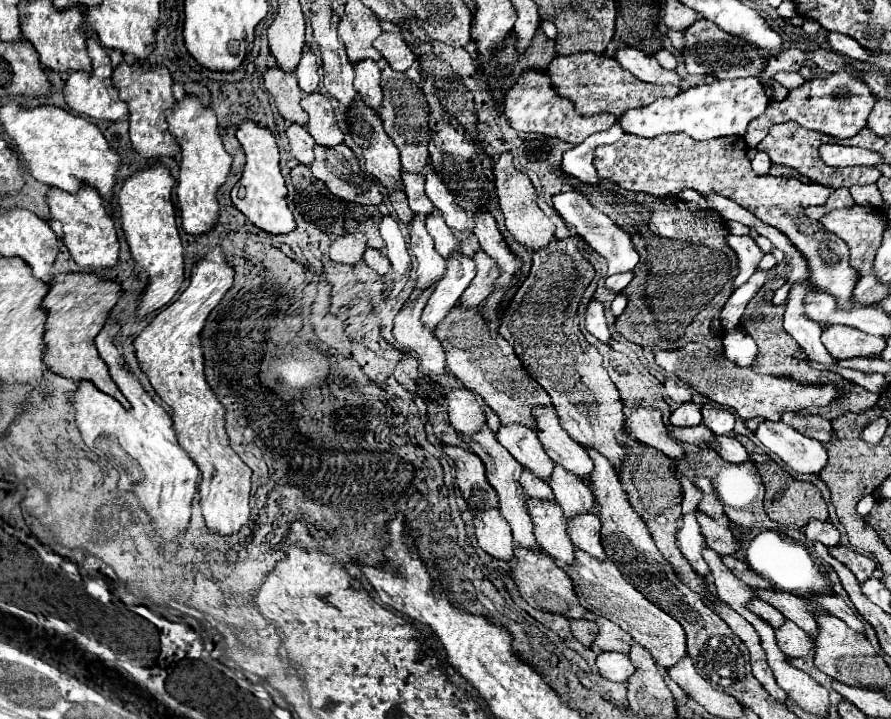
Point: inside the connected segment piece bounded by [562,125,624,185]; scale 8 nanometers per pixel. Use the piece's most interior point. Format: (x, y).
(577, 162)

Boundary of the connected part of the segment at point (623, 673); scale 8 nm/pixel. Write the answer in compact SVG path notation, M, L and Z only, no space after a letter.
M614 651L600 653L596 657L596 667L604 679L620 681L620 683L624 683L634 673L632 661L624 653L614 653Z

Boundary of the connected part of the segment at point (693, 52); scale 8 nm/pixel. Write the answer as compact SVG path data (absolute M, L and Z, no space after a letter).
M708 19L696 21L690 29L684 31L686 37L686 51L684 63L688 73L692 75L712 75L716 79L738 79L738 77L758 77L764 71L764 57L754 49L746 39L730 35L722 31L718 25L710 23Z

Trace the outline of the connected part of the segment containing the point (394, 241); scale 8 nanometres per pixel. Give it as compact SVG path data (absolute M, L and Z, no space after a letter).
M386 215L380 219L380 235L386 243L386 255L394 269L394 287L392 287L390 295L398 297L410 277L410 263L412 263L410 251L406 247L406 239L400 233L400 227L394 217Z

